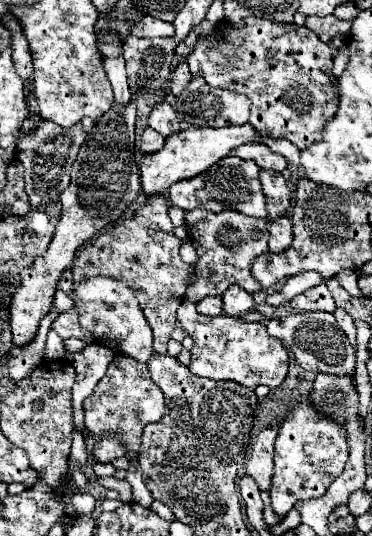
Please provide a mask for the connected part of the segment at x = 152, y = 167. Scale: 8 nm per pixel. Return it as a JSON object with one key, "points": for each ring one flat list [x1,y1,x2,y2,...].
{"points":[[250,124,226,126,226,128,188,128,188,130,178,132,176,136,166,138,166,144,164,144,162,150,158,150,154,154,144,154,144,158,140,160,140,174,142,174,144,198,166,194,168,188,174,182,184,180,184,178,198,176,200,172,204,172,206,168,210,168,214,162,218,162,220,158,228,156,232,148,236,148,236,146,240,146,244,142,264,142,264,144,270,146,272,152,282,154,290,164,300,166,300,150,292,142,288,142,288,140,260,138,260,134,256,134]]}

